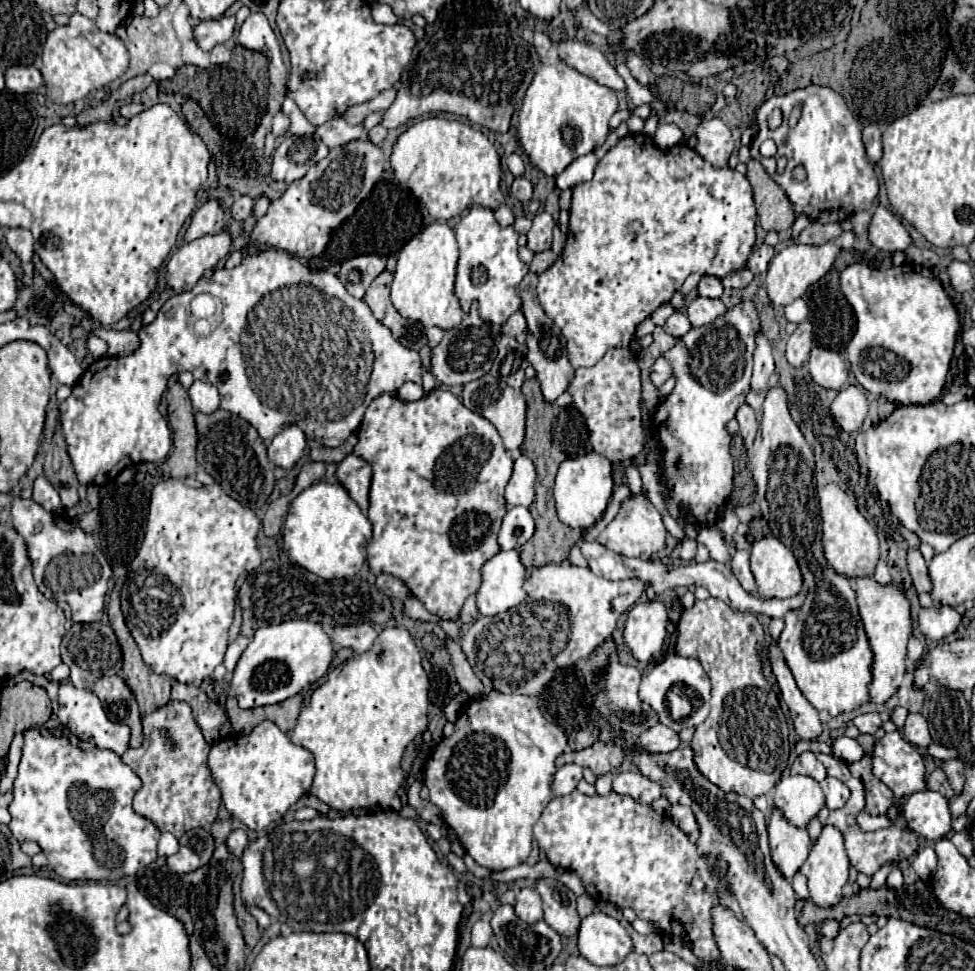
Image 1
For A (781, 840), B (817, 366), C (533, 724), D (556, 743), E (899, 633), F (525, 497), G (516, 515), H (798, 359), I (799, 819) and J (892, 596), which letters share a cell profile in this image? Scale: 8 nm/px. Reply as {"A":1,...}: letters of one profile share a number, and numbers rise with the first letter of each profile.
{"A":1,"B":2,"C":3,"D":3,"E":4,"F":5,"G":6,"H":7,"I":8,"J":4}

